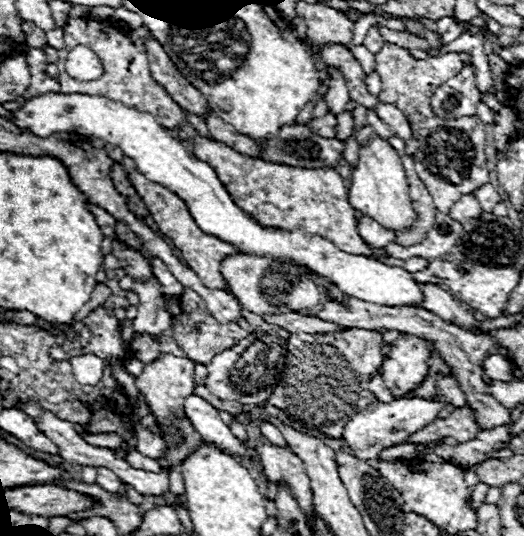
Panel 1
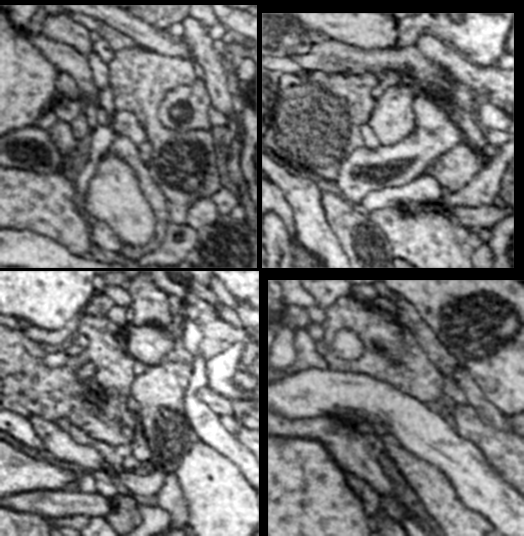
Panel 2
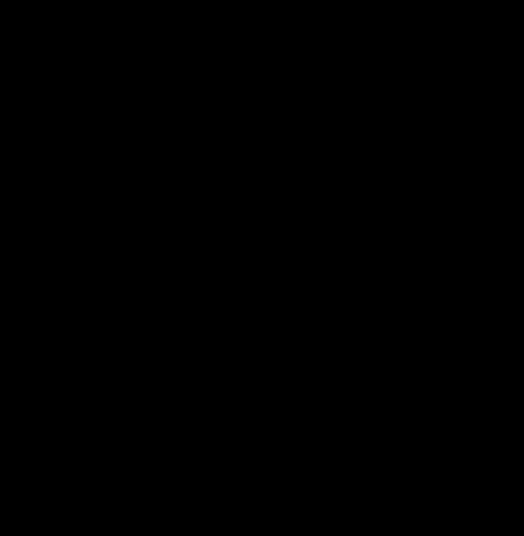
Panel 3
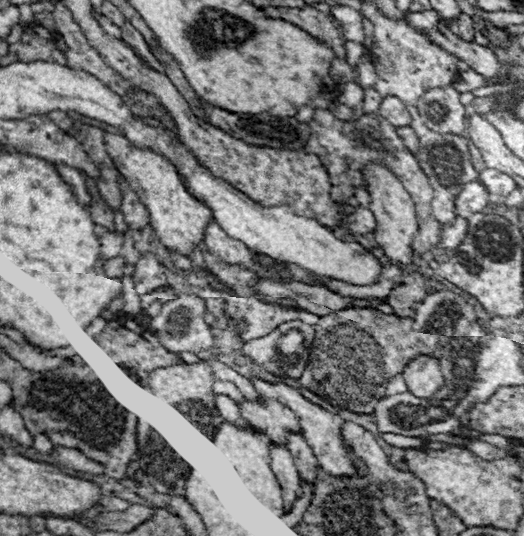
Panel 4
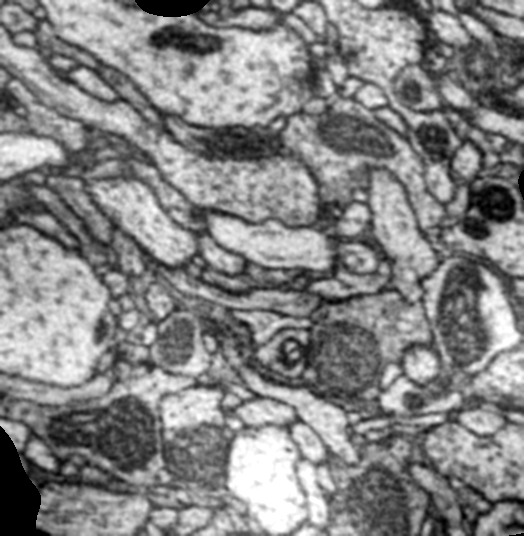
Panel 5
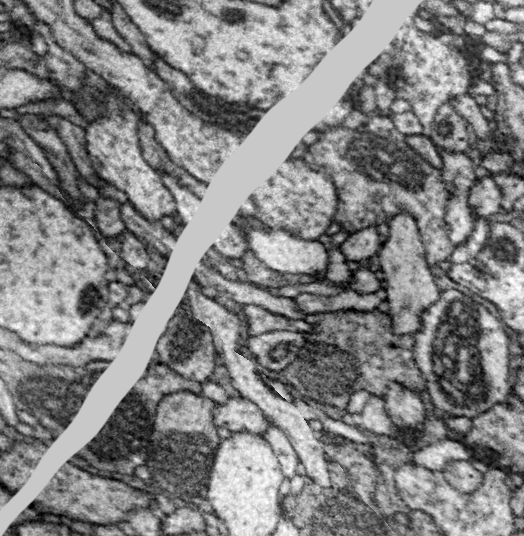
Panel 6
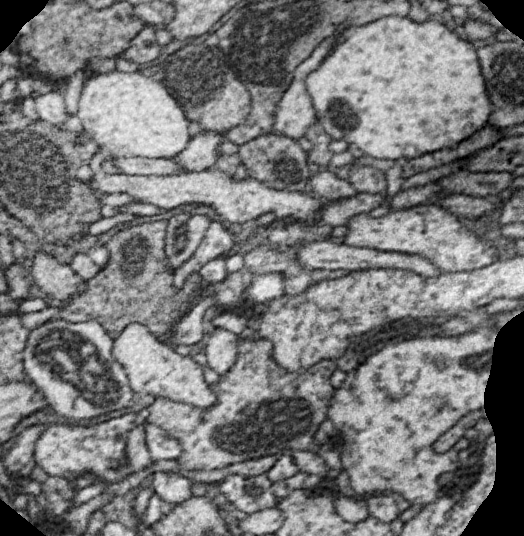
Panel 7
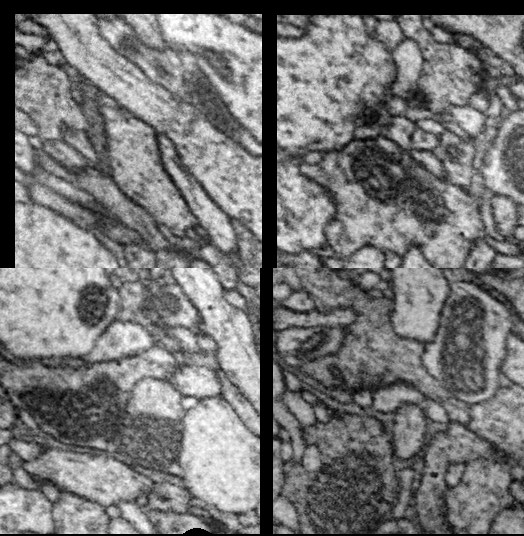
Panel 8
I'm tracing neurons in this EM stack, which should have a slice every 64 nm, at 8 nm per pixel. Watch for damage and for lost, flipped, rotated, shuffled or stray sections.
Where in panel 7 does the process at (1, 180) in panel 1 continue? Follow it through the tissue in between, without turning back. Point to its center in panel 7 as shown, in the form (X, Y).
(393, 88)

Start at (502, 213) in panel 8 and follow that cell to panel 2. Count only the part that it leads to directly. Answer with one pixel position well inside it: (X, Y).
(203, 213)

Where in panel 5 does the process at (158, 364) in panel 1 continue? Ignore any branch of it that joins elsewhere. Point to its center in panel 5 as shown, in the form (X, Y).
(197, 439)

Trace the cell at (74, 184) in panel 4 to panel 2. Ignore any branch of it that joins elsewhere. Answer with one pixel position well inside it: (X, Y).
(372, 500)

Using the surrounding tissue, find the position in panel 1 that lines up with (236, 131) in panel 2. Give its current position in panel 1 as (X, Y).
(503, 126)

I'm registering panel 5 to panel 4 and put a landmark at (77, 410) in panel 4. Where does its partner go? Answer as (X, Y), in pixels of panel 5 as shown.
(103, 433)

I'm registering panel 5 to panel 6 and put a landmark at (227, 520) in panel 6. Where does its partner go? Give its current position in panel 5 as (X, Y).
(252, 506)

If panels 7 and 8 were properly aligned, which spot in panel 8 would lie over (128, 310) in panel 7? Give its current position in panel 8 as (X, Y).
(390, 344)

